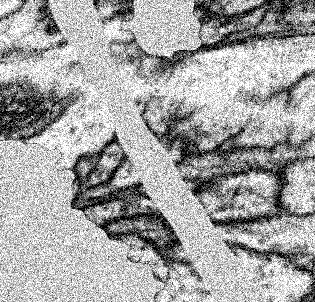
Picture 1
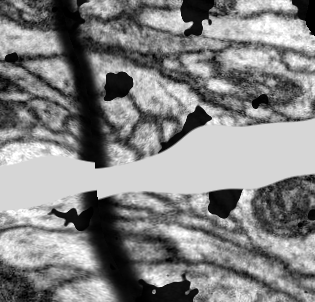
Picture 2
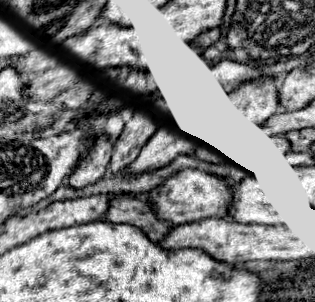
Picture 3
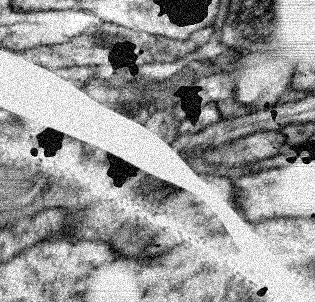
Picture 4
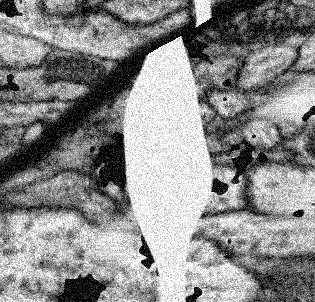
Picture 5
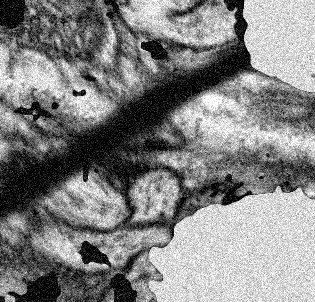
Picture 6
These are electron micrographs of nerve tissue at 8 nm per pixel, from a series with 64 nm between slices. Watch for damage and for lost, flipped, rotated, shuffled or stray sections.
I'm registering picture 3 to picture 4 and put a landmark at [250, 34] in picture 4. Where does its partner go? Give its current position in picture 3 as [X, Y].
[244, 42]

